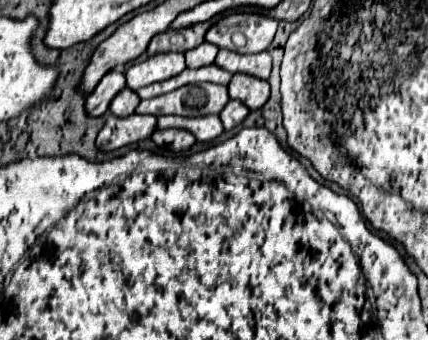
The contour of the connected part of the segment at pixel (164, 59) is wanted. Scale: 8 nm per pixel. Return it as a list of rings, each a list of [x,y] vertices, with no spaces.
[[[178,52],[156,54],[156,56],[146,58],[144,62],[136,62],[128,66],[128,70],[124,72],[126,88],[136,92],[142,86],[170,80],[182,70],[184,70],[184,54],[178,54]]]

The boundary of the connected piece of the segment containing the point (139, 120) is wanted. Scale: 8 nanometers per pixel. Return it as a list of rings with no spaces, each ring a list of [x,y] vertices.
[[[106,114],[106,124],[98,132],[96,146],[102,152],[112,152],[122,146],[146,140],[156,130],[156,118],[154,116],[140,116],[132,114],[128,118],[116,118]]]

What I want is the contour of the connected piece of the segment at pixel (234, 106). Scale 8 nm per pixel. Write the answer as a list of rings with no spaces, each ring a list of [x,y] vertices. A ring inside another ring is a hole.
[[[230,100],[226,106],[224,106],[224,110],[220,112],[220,120],[222,120],[222,124],[224,124],[224,130],[232,130],[234,126],[238,126],[246,116],[248,116],[248,108],[242,104],[242,102],[238,102],[238,100]]]

